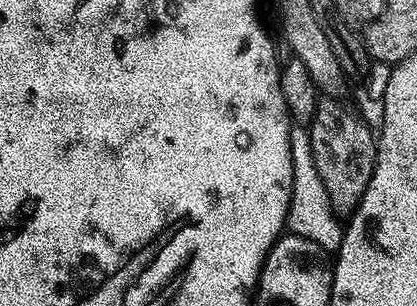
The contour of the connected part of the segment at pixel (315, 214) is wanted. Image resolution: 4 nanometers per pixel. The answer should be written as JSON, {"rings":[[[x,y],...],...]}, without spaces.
{"rings":[[[295,127],[291,130],[291,162],[293,163],[293,187],[286,228],[296,237],[304,237],[317,243],[325,251],[338,250],[343,241],[345,225],[342,220],[338,221],[340,218],[337,216],[337,210],[331,205],[329,191],[325,191],[325,183],[317,171],[317,163],[313,163],[311,134],[306,128]]]}

